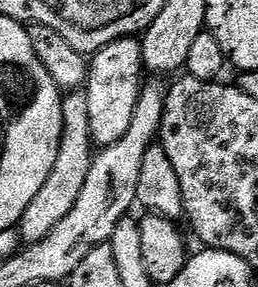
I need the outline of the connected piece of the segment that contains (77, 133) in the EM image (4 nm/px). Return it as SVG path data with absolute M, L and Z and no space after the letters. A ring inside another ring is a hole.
M68 93L63 99L63 131L53 172L49 172L49 180L41 184L41 192L37 192L29 208L25 208L17 227L19 237L24 243L45 240L45 236L49 236L49 232L53 232L53 228L57 228L57 224L61 224L61 220L65 220L69 212L73 212L73 204L77 204L77 196L81 196L81 188L85 188L92 157L93 143L89 132L89 104L86 93Z

